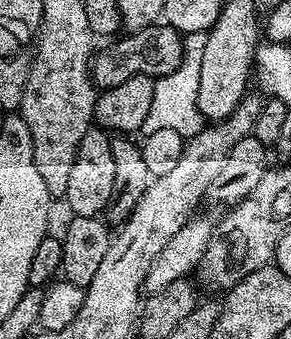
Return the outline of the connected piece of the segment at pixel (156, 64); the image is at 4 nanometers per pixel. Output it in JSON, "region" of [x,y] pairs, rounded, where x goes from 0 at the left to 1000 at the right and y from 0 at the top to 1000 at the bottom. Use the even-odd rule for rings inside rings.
{"region":[[[557,65],[519,71],[498,88],[436,94],[385,115],[371,142],[344,139],[313,180],[313,233],[326,239],[330,263],[351,265],[416,254],[430,230],[460,224],[515,224],[543,230],[567,218],[595,218],[629,180],[632,109],[601,83]]]}

